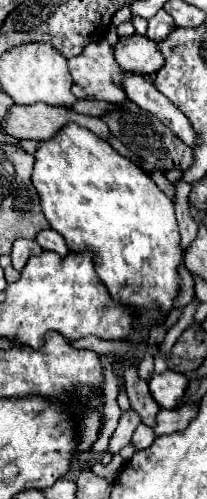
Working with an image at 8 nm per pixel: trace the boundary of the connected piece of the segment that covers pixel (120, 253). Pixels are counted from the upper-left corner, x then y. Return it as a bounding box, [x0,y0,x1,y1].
[32,124,182,324]

